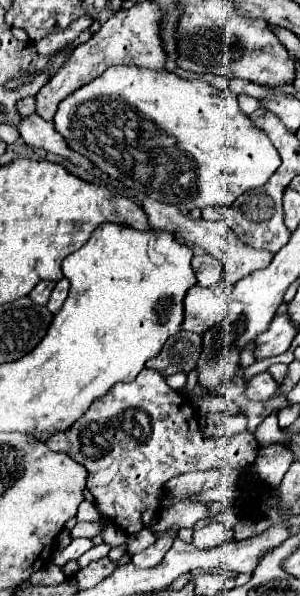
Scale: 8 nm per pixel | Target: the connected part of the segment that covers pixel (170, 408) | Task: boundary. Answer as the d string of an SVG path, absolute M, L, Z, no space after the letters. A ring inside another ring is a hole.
M142 369L132 383L116 383L106 397L102 397L102 399L98 399L98 401L92 403L92 407L88 409L88 413L86 413L84 417L80 417L68 431L52 435L52 437L46 441L46 445L48 445L52 451L68 453L76 463L84 465L84 467L88 469L86 489L94 495L94 505L96 505L96 511L100 513L100 517L106 519L106 521L110 521L110 523L114 523L114 525L120 527L124 533L136 535L138 531L142 531L142 529L146 529L146 527L152 525L152 517L154 517L154 513L158 511L158 505L160 505L160 501L162 501L162 497L164 497L164 487L166 487L166 483L168 483L172 477L182 475L182 473L188 473L188 471L206 471L206 469L224 469L224 473L232 473L232 471L238 471L238 473L240 473L242 469L250 467L250 465L254 463L256 455L258 455L258 441L254 439L254 435L252 435L250 431L242 431L242 433L238 433L238 435L228 435L228 437L208 437L208 439L204 439L204 433L202 433L202 429L200 429L198 415L196 415L192 409L184 409L184 405L186 405L184 397L182 397L180 393L172 391L172 389L166 385L166 381L164 381L164 377L162 377L160 373L156 373L154 369Z

